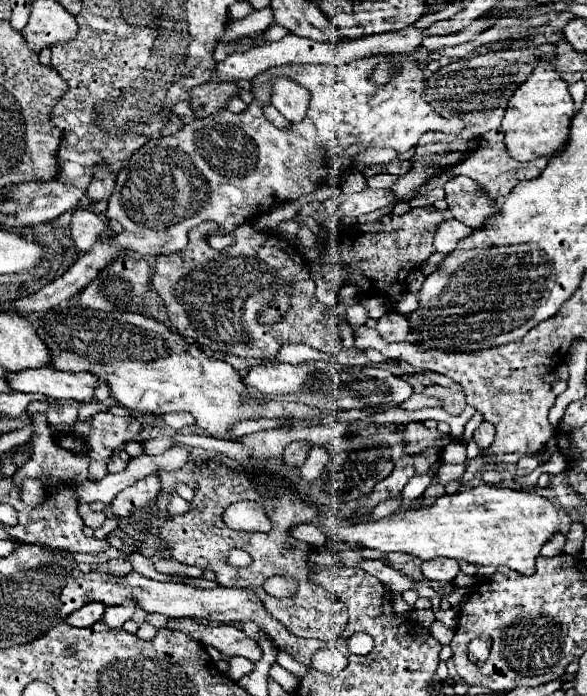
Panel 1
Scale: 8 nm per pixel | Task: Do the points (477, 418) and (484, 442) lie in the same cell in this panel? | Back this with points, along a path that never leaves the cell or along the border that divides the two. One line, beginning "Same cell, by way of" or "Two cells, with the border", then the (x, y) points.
Two cells, with the border (473, 439), (475, 429), (485, 420)

